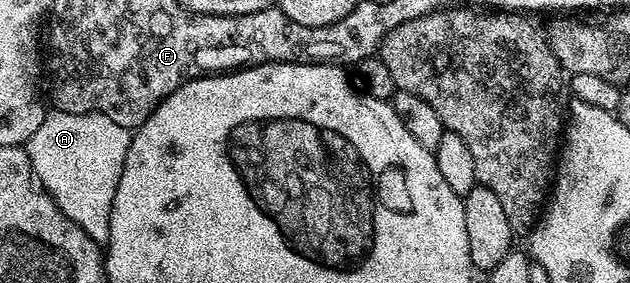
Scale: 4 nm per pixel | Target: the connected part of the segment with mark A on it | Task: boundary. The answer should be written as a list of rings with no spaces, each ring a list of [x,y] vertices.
[[[54,110],[29,138],[27,150],[33,174],[57,208],[99,245],[109,242],[111,205],[127,161],[130,128],[115,125],[99,113],[76,115]]]

